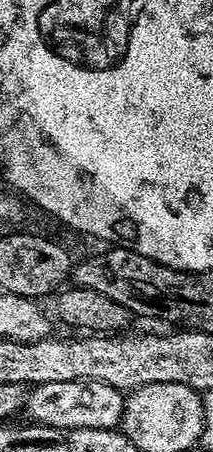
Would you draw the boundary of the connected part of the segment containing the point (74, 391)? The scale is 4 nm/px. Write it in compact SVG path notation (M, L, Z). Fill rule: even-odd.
M93 379L78 381L54 381L35 384L26 395L27 418L33 423L43 423L46 427L58 427L71 433L78 429L119 428L124 418L125 392L114 385L106 385Z

